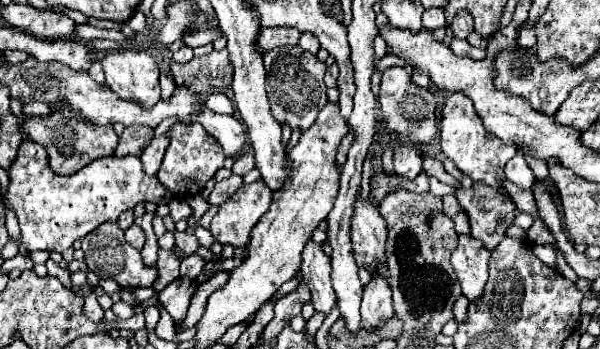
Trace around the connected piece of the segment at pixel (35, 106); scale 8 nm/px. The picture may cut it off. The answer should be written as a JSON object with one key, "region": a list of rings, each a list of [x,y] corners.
{"region":[[[29,102],[23,105],[22,112],[29,116],[47,116],[50,114],[50,106],[47,102]]]}

